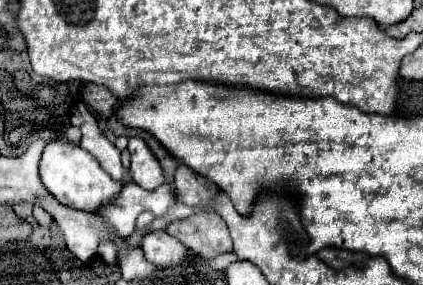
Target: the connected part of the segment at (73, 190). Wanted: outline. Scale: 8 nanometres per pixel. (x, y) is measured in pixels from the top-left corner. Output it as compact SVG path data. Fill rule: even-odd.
M53 139L41 155L41 163L39 163L39 177L43 187L63 205L73 207L73 209L81 209L81 211L97 211L103 203L109 203L111 197L115 197L123 183L111 179L111 175L107 175L101 165L97 163L97 159L81 149L79 145L73 143L63 143L61 139Z

